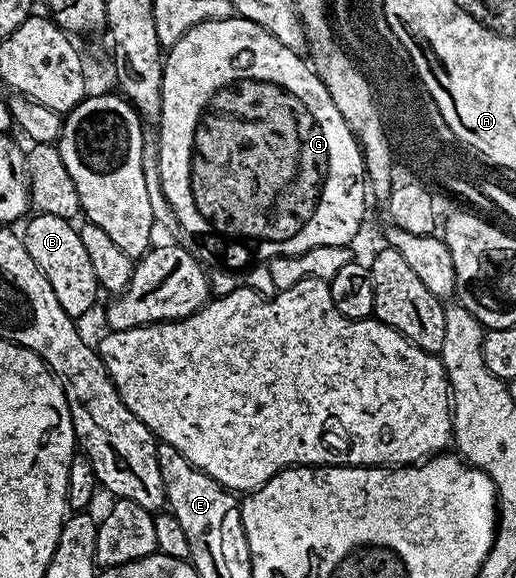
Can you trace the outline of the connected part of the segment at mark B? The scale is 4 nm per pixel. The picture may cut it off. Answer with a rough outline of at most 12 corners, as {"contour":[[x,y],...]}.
{"contour":[[35,213],[21,235],[60,308],[81,320],[100,287],[71,219]]}

